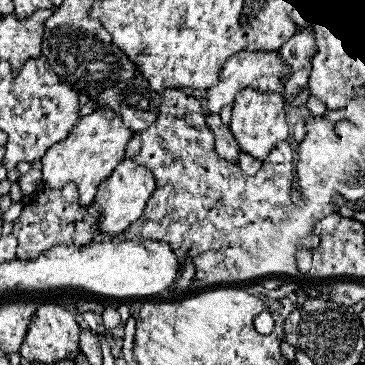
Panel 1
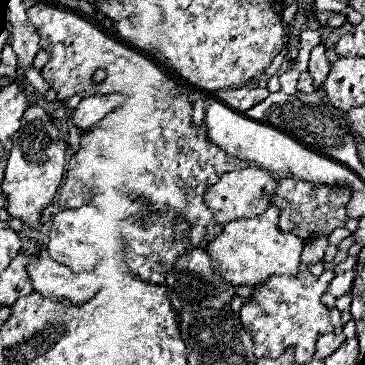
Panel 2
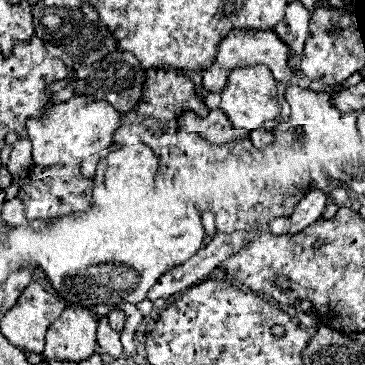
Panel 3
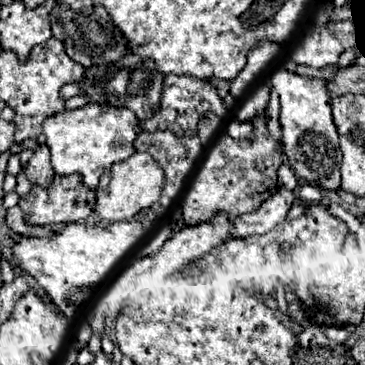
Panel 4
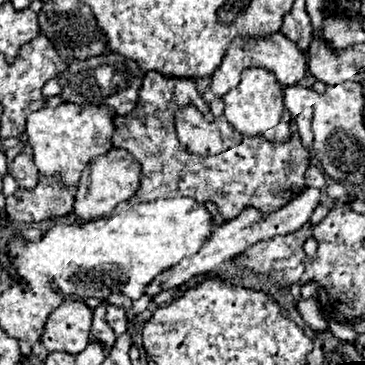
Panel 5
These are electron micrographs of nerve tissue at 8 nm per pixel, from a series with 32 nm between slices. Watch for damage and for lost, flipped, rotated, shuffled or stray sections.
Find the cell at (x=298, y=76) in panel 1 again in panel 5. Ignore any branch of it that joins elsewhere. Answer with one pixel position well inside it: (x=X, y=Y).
(x=296, y=27)

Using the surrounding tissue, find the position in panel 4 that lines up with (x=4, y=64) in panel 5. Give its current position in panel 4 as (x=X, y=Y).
(x=18, y=64)

